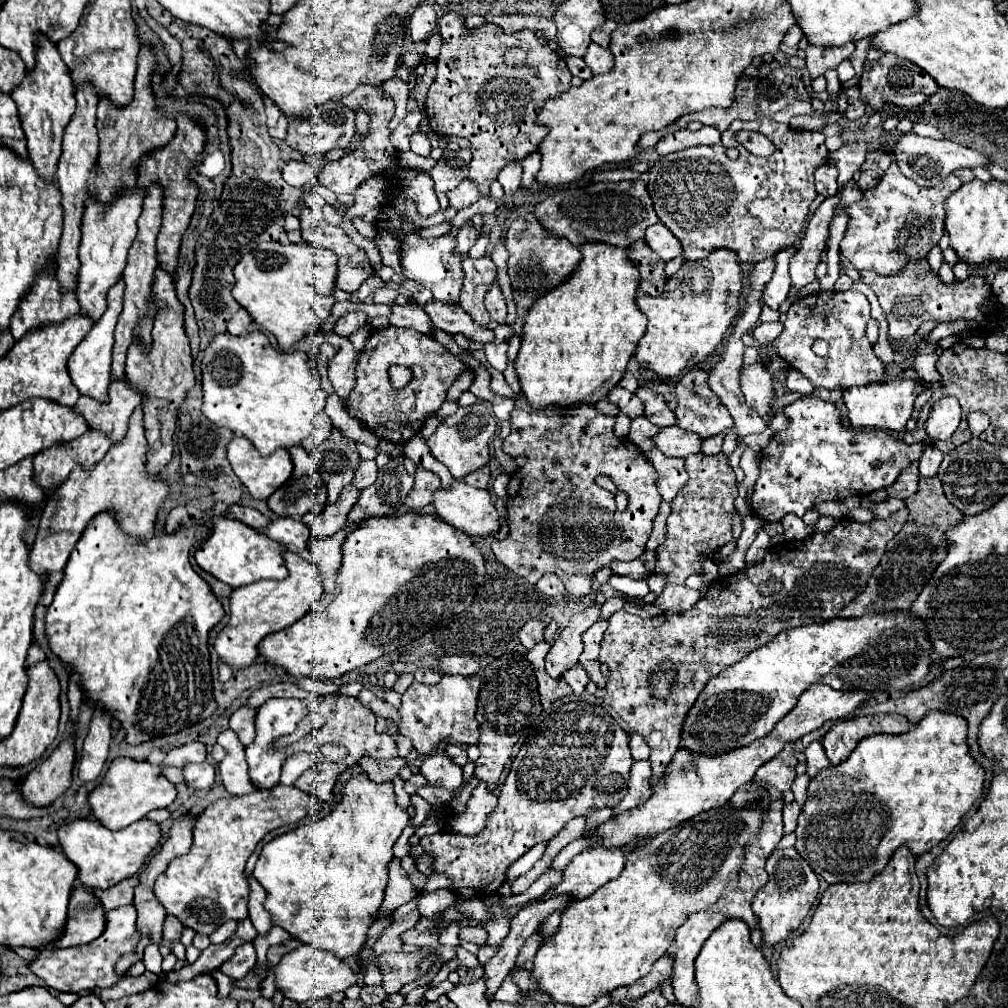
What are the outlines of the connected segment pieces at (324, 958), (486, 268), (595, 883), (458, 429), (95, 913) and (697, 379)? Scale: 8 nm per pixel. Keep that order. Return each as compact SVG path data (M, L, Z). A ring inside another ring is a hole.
M301 945L299 949L287 953L279 965L273 967L275 971L275 985L277 989L291 1001L305 1003L313 999L325 999L327 995L335 991L345 991L347 987L355 985L355 971L341 959L335 959L335 955L315 949L311 945Z
M483 257L479 261L463 261L463 271L465 271L465 281L459 297L459 305L473 317L475 323L485 325L489 323L489 313L485 309L485 295L487 287L491 287L497 271L491 259Z
M593 847L581 851L565 867L563 881L539 901L549 899L551 895L561 895L563 891L575 891L577 899L585 899L591 893L595 893L599 887L603 887L607 881L617 879L623 871L623 863L625 863L625 855L613 847L609 849Z
M477 401L471 407L459 407L455 415L445 419L437 431L429 437L427 445L431 455L441 461L453 475L453 479L463 479L467 473L473 473L489 463L489 439L497 431L497 417L493 415L489 401Z
M77 887L69 899L69 919L57 947L77 947L95 941L105 931L105 909L99 897Z
M687 371L677 383L677 425L687 431L699 433L703 439L733 427L733 417L719 397L707 385L709 371Z

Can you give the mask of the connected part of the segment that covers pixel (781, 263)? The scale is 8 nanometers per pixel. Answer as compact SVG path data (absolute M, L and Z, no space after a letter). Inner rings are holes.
M795 247L781 249L775 255L777 267L775 267L773 279L767 283L767 287L763 291L763 301L771 309L779 309L779 305L787 299L787 293L791 289L791 277L789 277L789 261L791 261L791 255L795 255Z

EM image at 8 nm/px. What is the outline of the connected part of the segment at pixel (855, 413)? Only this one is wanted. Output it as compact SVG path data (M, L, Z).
M893 379L887 383L871 383L867 387L851 387L845 389L843 401L849 411L849 421L853 427L881 427L891 431L903 431L905 423L911 419L913 403L919 393L923 393L927 385L919 379Z

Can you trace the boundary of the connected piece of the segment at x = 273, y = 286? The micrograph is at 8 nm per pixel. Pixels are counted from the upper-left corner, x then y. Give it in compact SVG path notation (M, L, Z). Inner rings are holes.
M277 241L271 243L259 243L251 253L247 253L233 269L235 285L233 285L233 297L241 307L245 307L251 315L251 319L269 333L275 335L279 347L283 351L289 351L289 347L297 341L301 341L307 333L321 327L323 321L331 315L331 307L335 305L333 289L335 289L335 275L337 275L337 259L331 249L313 247L309 243L287 243L281 245Z

